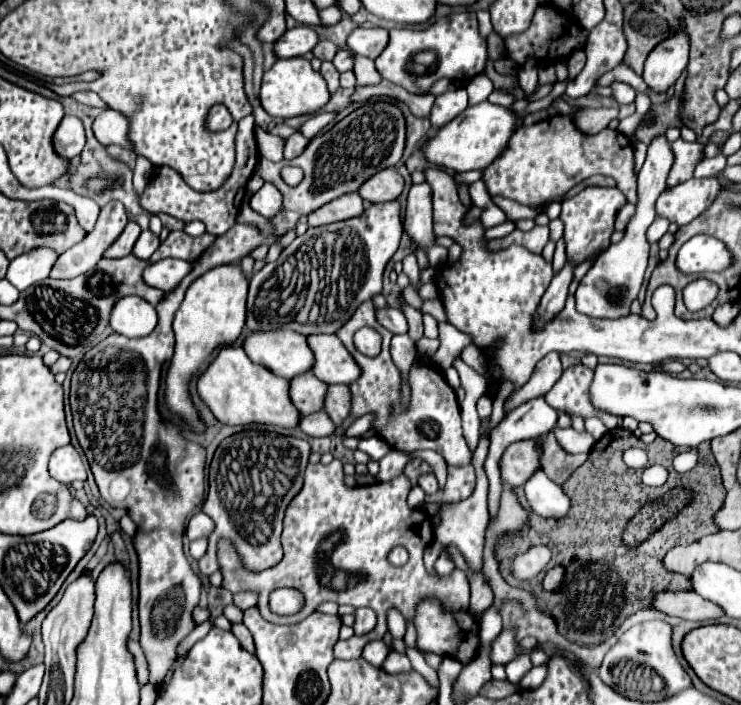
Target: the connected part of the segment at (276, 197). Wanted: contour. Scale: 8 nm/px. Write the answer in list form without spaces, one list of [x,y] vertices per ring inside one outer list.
[[[265,183],[253,197],[251,197],[251,207],[257,213],[263,213],[265,217],[273,219],[281,207],[283,207],[283,195],[273,183]]]

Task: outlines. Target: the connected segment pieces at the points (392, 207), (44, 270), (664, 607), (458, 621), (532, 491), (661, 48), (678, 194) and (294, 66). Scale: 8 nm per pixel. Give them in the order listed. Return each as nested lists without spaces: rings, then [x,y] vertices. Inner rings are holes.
[[[389,201],[389,203],[373,205],[371,209],[365,209],[363,215],[347,219],[345,223],[361,237],[363,249],[365,249],[365,255],[367,255],[367,271],[363,273],[363,279],[359,283],[359,291],[355,293],[355,307],[359,307],[361,303],[371,301],[375,295],[381,295],[381,291],[383,291],[383,271],[385,271],[389,259],[399,249],[399,241],[401,241],[401,235],[403,235],[399,203]]]
[[[45,247],[29,251],[27,255],[19,255],[9,265],[7,281],[13,283],[19,291],[23,291],[23,289],[43,281],[49,275],[55,259],[57,259],[57,253],[51,249],[45,249]]]
[[[663,591],[655,597],[653,607],[667,615],[675,615],[689,621],[707,621],[707,619],[719,619],[725,615],[717,603],[701,599],[697,593]]]
[[[421,601],[419,615],[415,619],[415,629],[417,629],[417,645],[423,651],[451,655],[459,661],[471,661],[479,651],[479,625],[467,611],[449,613],[437,601]]]
[[[541,469],[527,481],[525,497],[529,501],[529,507],[541,517],[565,517],[571,507],[571,501],[563,493],[563,489],[551,479],[547,479]]]
[[[677,31],[661,41],[647,57],[643,79],[651,91],[667,91],[689,61],[689,35]]]
[[[689,179],[675,187],[667,187],[655,201],[655,211],[659,217],[665,217],[671,223],[676,223],[679,226],[691,223],[705,209],[709,209],[709,205],[715,201],[715,195],[721,193],[719,185],[721,183],[717,179]]]
[[[293,57],[293,59],[281,59],[269,71],[265,71],[259,97],[261,97],[263,109],[271,117],[287,119],[287,117],[317,113],[329,101],[331,93],[327,89],[323,75],[319,71],[315,71],[307,59]]]

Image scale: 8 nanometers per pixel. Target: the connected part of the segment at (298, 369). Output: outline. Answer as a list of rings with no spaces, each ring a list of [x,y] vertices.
[[[287,329],[249,333],[243,341],[243,349],[253,363],[269,367],[275,375],[285,379],[309,373],[315,363],[307,337]]]

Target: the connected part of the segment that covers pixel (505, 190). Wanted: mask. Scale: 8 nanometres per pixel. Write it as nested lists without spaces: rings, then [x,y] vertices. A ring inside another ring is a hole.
[[[559,113],[535,125],[521,125],[511,137],[507,151],[487,169],[483,171],[481,181],[485,183],[491,197],[499,195],[529,207],[545,205],[549,200],[565,195],[583,179],[597,173],[613,177],[629,203],[637,205],[639,201],[633,143],[621,131],[609,127],[595,135],[587,135],[577,127],[575,115]],[[487,169],[513,169],[513,175],[493,175]]]

